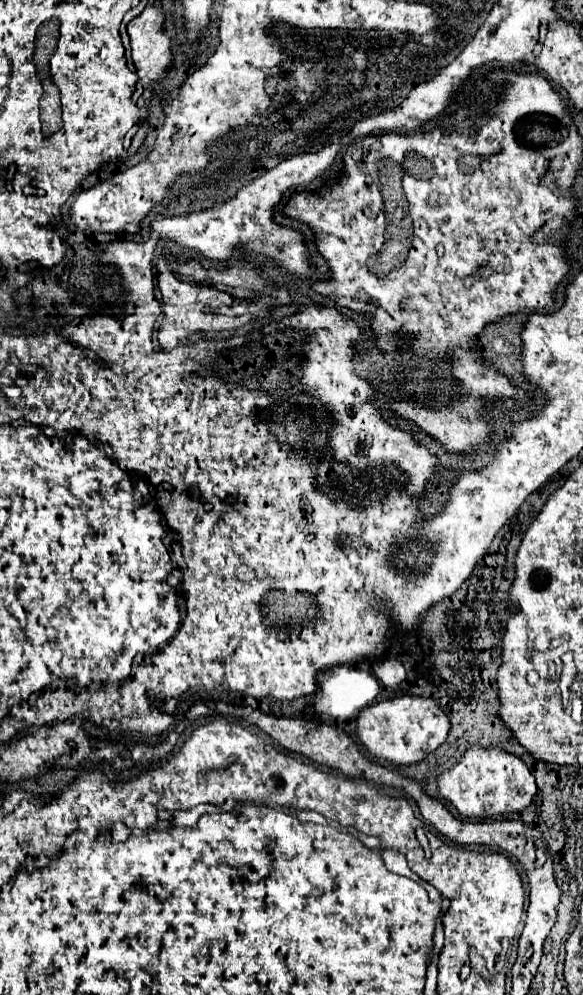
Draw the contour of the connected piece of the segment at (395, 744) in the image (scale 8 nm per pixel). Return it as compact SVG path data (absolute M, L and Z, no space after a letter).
M396 696L367 707L358 717L358 739L377 758L396 765L412 765L436 751L450 731L448 715L431 697Z

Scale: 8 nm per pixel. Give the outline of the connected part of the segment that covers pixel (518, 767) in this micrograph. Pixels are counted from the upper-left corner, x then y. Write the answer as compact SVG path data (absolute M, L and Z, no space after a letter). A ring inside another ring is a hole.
M470 747L462 753L460 761L438 776L438 791L448 799L462 817L492 817L502 813L518 813L530 805L536 783L534 775L522 759L502 749ZM444 776L444 777L443 777Z

